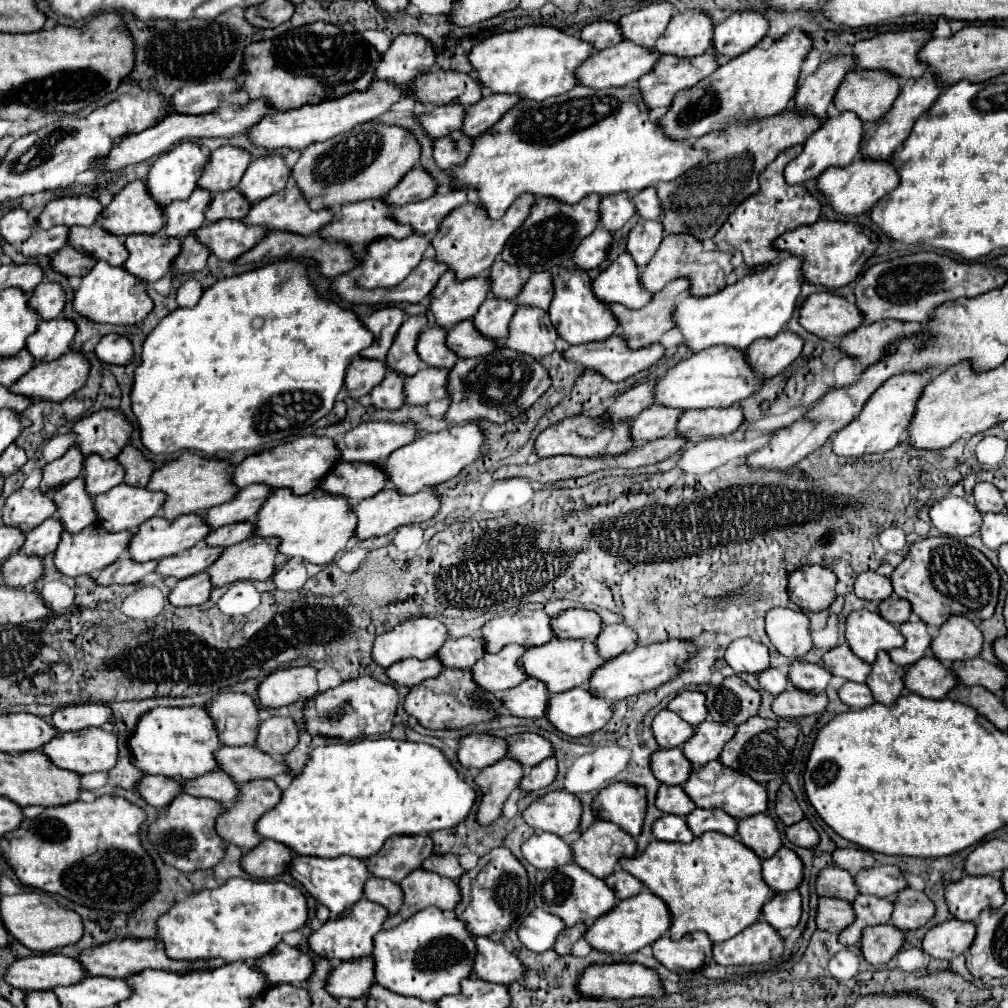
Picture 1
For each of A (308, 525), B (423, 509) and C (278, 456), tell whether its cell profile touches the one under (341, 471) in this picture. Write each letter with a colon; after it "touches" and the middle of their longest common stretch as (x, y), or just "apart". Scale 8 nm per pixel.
A: touches (336, 494)
B: touches (369, 497)
C: touches (326, 474)

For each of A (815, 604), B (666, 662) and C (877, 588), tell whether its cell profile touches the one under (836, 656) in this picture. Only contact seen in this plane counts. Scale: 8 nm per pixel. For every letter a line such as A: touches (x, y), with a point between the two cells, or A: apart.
A: apart
B: apart
C: apart

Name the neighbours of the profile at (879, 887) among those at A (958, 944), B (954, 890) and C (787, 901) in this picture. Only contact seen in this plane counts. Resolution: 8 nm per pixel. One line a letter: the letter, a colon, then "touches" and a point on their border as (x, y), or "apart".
A: apart
B: apart
C: apart

